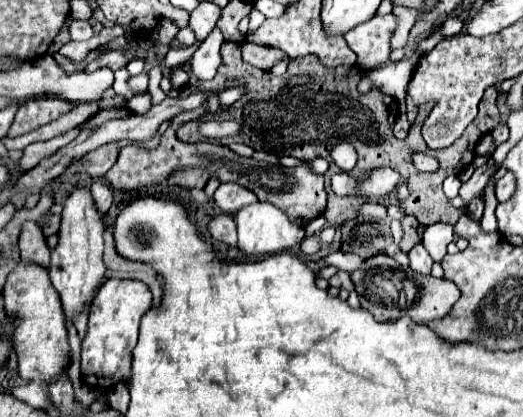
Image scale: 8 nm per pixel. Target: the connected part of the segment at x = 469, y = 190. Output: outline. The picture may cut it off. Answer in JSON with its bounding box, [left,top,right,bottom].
[460,163,496,201]

